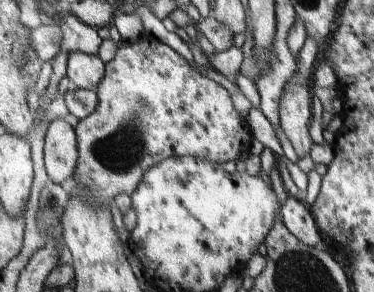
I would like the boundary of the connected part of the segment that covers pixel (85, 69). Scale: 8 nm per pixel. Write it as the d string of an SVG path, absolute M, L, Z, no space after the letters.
M80 51L68 53L66 75L71 79L72 87L96 91L105 70L106 65L98 55Z

